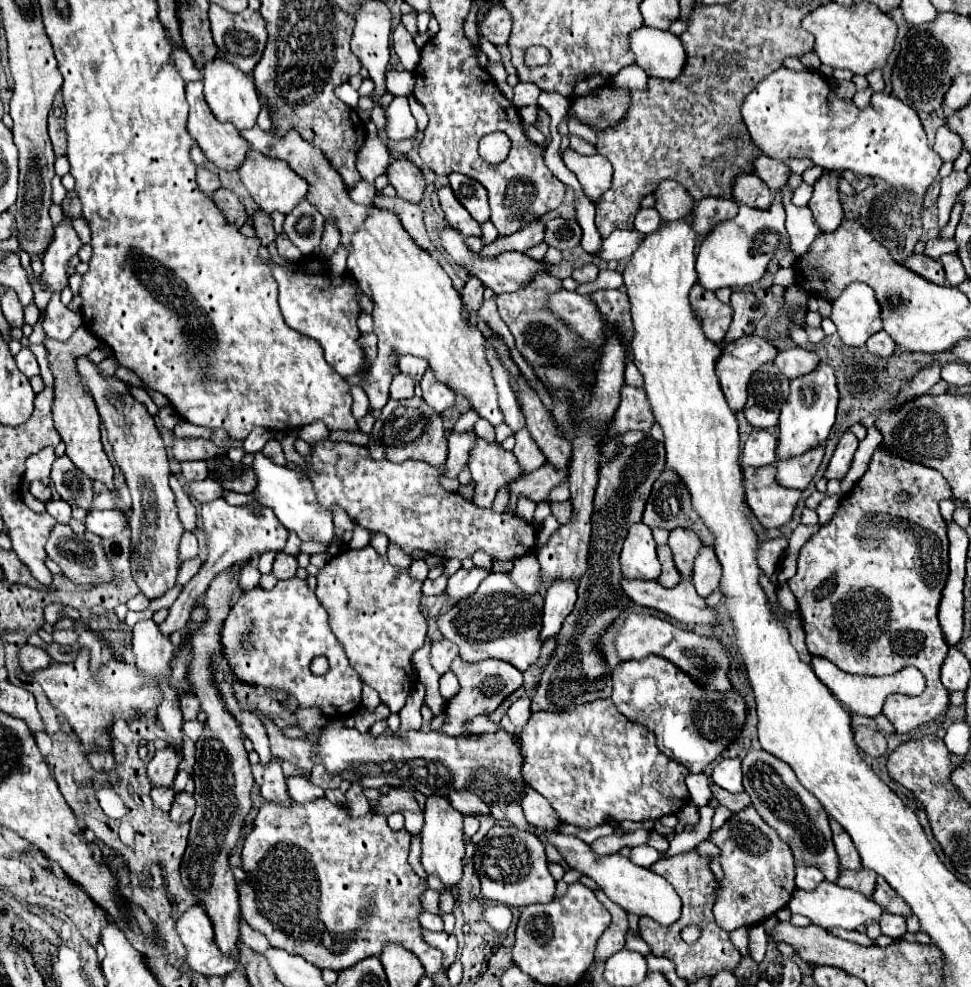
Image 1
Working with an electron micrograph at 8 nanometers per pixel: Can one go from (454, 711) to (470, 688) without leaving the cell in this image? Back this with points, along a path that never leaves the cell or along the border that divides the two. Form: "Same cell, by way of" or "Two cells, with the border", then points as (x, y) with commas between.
Same cell, by way of (467, 701)

